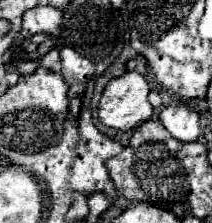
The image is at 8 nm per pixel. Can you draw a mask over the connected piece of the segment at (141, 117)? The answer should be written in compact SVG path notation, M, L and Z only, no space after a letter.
M124 72L112 78L102 92L98 104L98 118L102 124L130 132L146 122L154 108L148 102L150 86L138 72Z

